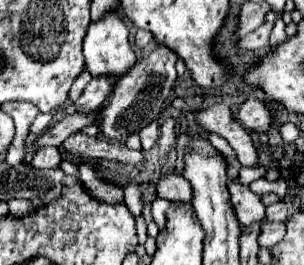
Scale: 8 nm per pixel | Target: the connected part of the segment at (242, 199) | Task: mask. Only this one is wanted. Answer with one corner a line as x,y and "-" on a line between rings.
238,178
234,182
230,182
228,188
230,188
232,204
236,208
236,216
242,226
252,226
252,224
264,220
264,204
260,202
260,198
256,194
250,192
250,188
240,186

